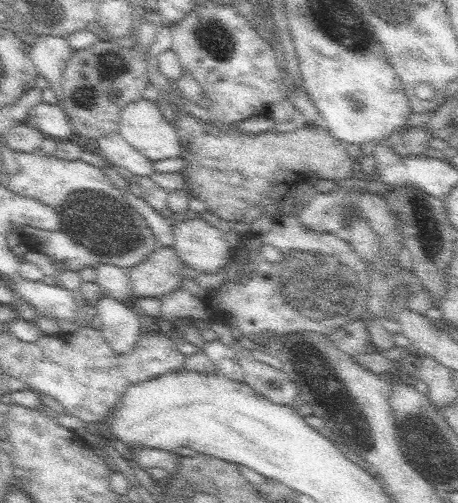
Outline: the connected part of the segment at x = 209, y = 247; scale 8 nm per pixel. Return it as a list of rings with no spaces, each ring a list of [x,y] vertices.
[[[185,218],[173,226],[173,248],[183,266],[193,268],[197,274],[215,274],[219,268],[229,266],[235,252],[223,238],[223,232],[225,230],[217,230],[201,218]]]

